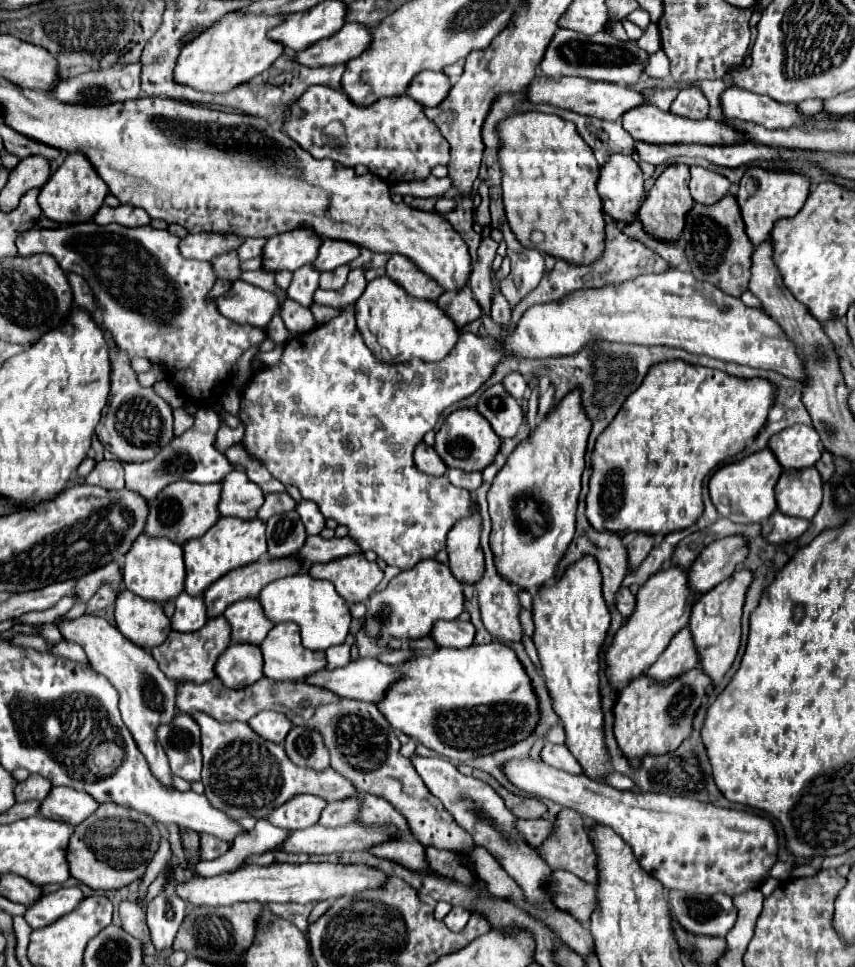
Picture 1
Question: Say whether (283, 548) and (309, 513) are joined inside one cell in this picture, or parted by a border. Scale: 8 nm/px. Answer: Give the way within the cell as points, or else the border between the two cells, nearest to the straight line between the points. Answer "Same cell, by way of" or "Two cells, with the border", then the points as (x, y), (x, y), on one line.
Two cells, with the border (295, 510), (298, 512), (298, 515), (300, 516), (300, 519), (302, 520), (304, 527), (306, 528), (307, 535)

